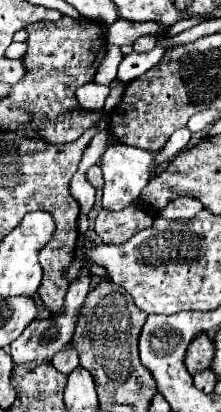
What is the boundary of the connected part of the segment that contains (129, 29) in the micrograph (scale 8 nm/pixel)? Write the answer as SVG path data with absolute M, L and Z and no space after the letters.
M115 21L107 27L107 43L111 45L133 45L133 41L141 35L161 35L163 29L157 23L137 23L137 21Z

